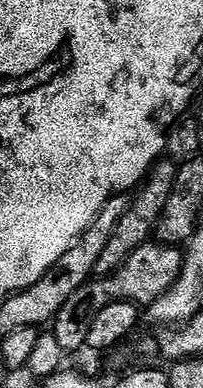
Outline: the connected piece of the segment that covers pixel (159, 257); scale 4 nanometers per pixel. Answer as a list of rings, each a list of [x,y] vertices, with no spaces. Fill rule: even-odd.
[[[147,243],[141,245],[114,273],[106,277],[95,276],[86,282],[64,307],[54,317],[52,332],[54,338],[64,347],[67,354],[74,355],[77,349],[87,348],[86,340],[88,331],[92,331],[92,323],[96,315],[108,307],[108,303],[120,303],[121,301],[133,301],[139,307],[149,307],[154,304],[160,295],[164,295],[176,283],[182,271],[184,253],[181,248],[161,243]]]

